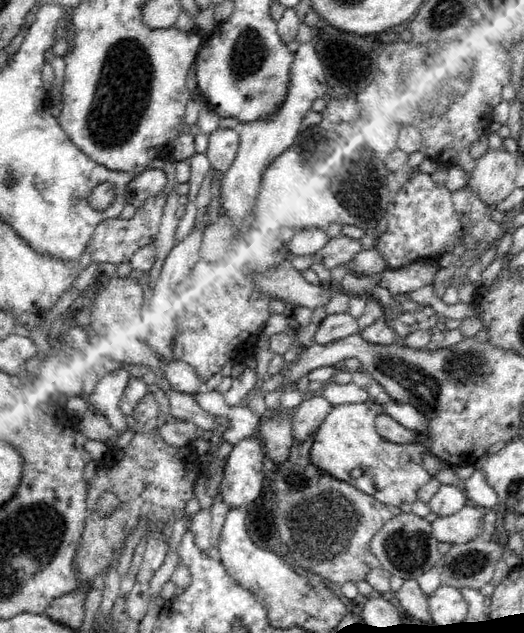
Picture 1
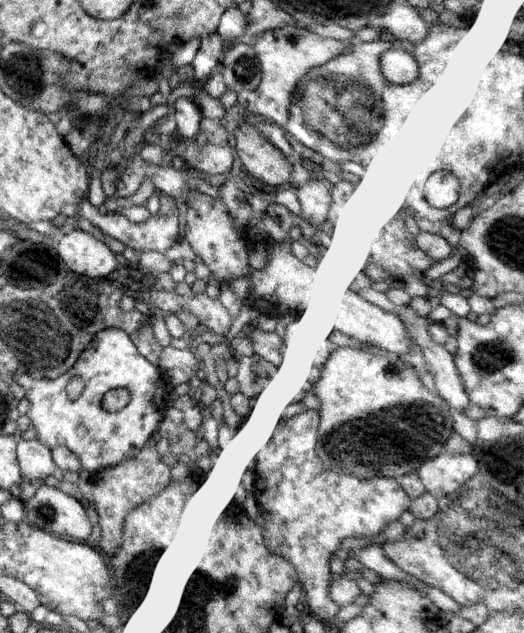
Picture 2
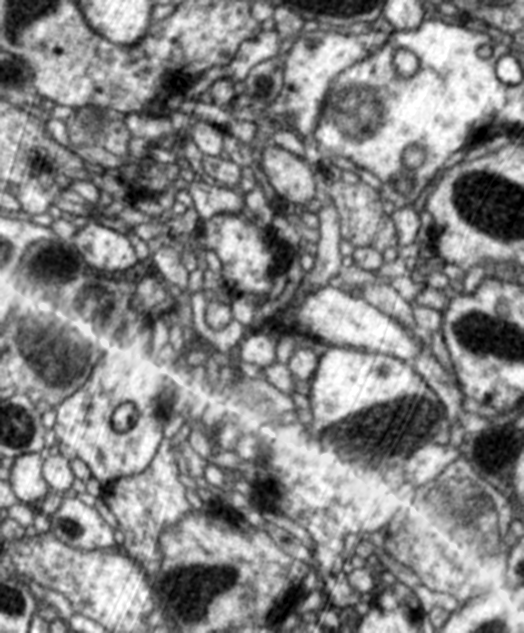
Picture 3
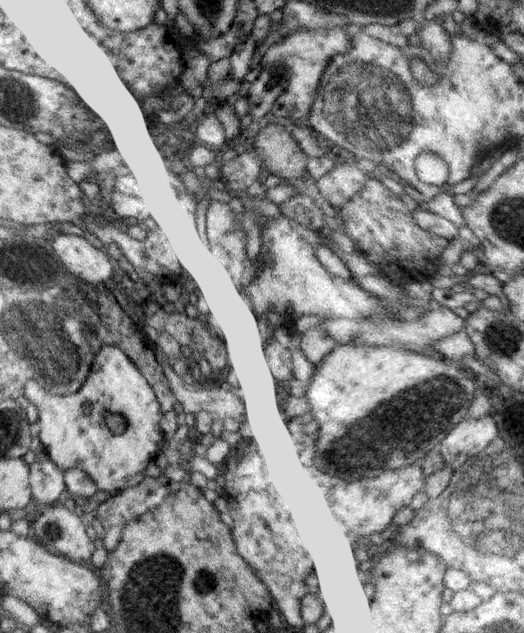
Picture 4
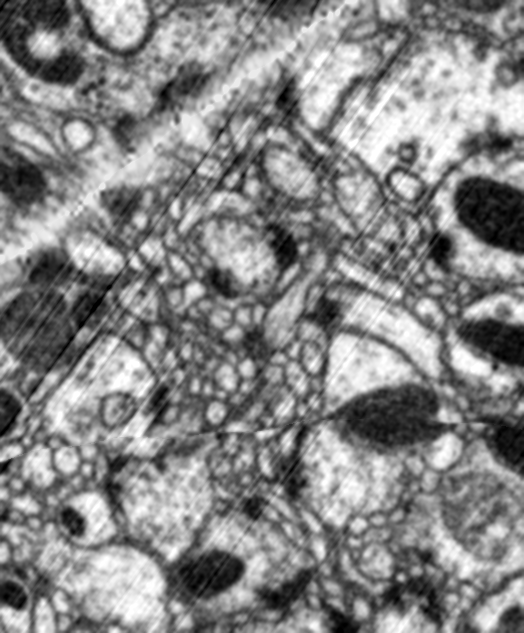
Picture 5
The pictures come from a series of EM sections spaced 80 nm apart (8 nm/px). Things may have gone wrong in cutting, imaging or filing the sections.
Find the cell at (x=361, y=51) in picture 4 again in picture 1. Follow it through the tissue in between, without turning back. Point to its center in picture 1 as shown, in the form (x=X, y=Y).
(x=24, y=165)

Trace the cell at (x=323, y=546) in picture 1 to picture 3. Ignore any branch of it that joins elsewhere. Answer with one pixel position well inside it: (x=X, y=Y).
(x=54, y=346)

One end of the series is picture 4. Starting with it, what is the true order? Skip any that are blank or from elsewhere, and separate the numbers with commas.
4, 2, 3, 5, 1

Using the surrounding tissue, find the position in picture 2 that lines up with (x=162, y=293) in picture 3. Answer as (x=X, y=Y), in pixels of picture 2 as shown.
(x=153, y=295)

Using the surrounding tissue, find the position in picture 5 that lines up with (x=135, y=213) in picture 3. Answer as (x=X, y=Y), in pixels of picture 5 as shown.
(x=119, y=215)

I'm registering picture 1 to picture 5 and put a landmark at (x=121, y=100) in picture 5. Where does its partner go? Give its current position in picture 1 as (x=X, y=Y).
(x=68, y=467)

